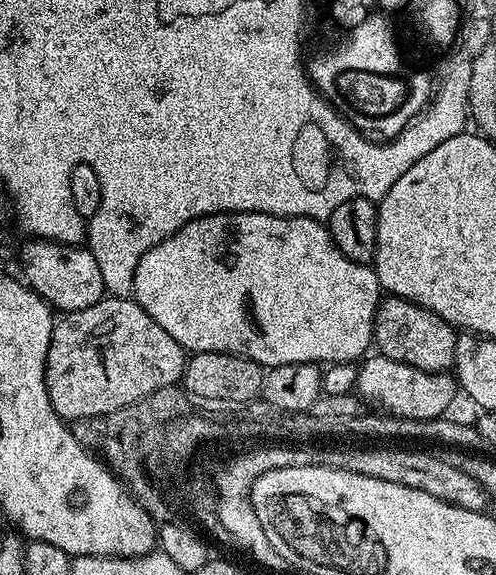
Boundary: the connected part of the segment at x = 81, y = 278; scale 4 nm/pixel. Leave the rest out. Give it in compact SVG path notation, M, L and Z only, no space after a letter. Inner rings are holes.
M36 238L26 240L21 248L24 281L56 311L62 313L80 311L92 307L106 295L100 265L88 247Z

